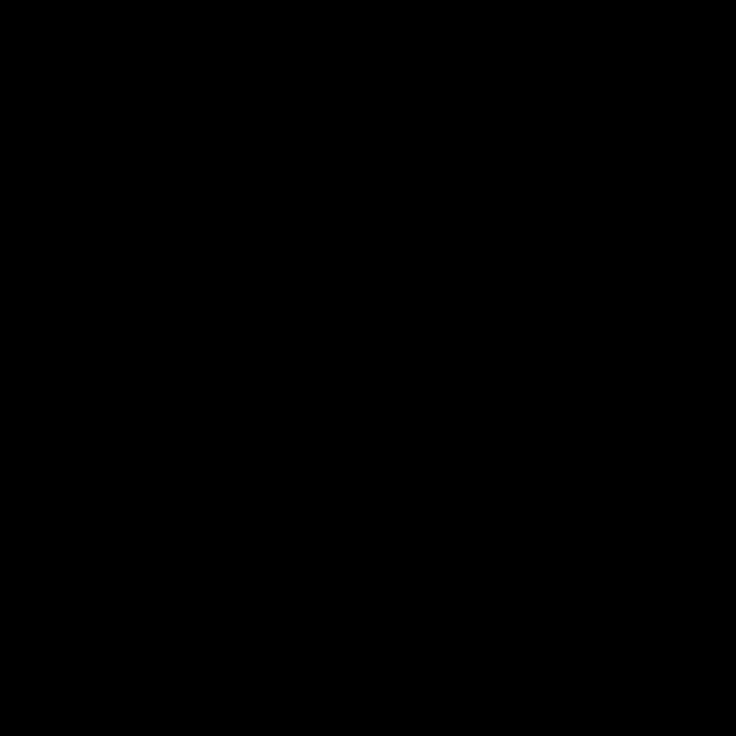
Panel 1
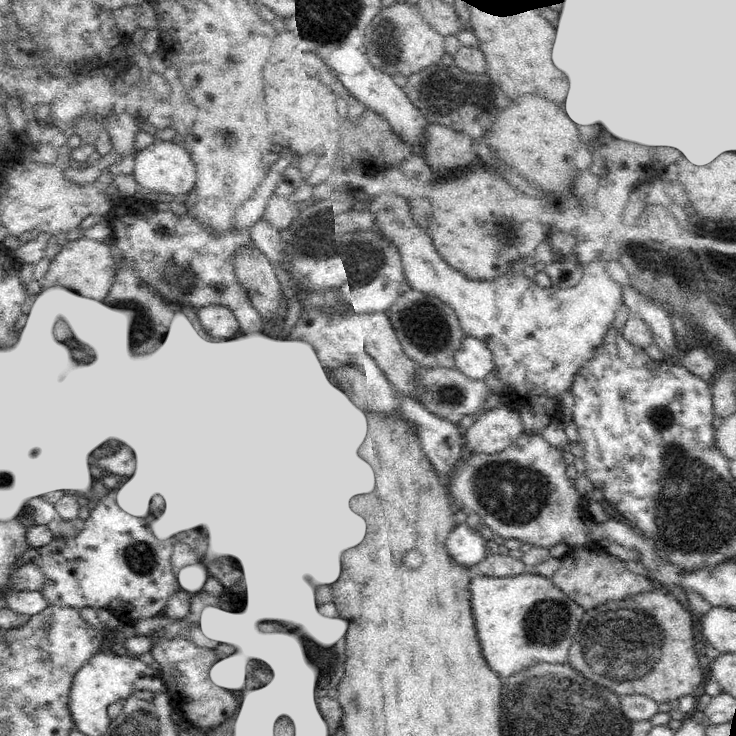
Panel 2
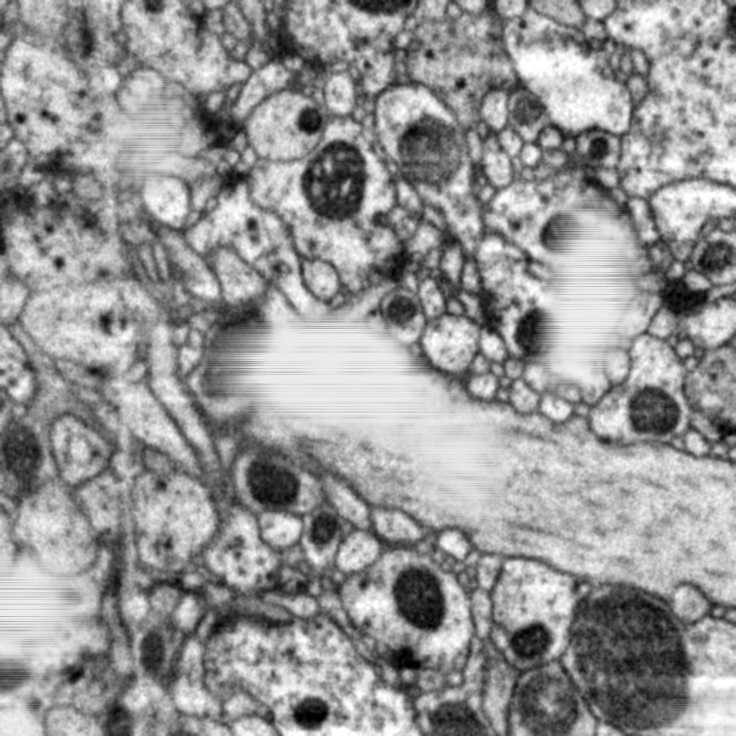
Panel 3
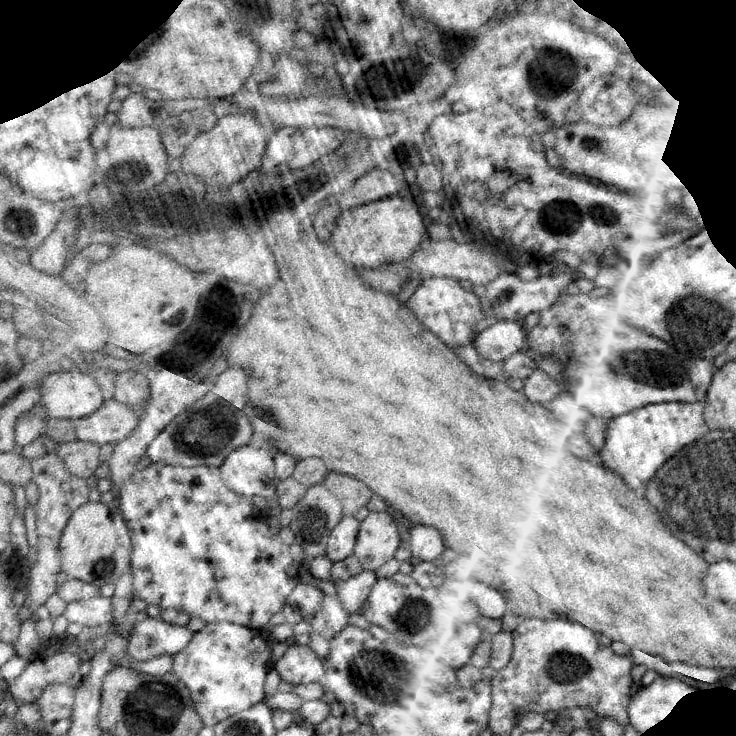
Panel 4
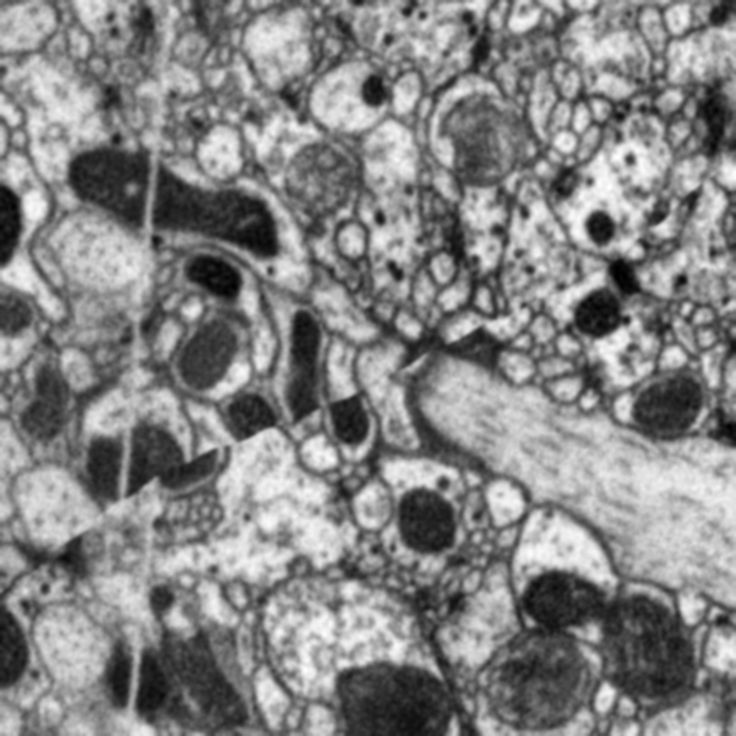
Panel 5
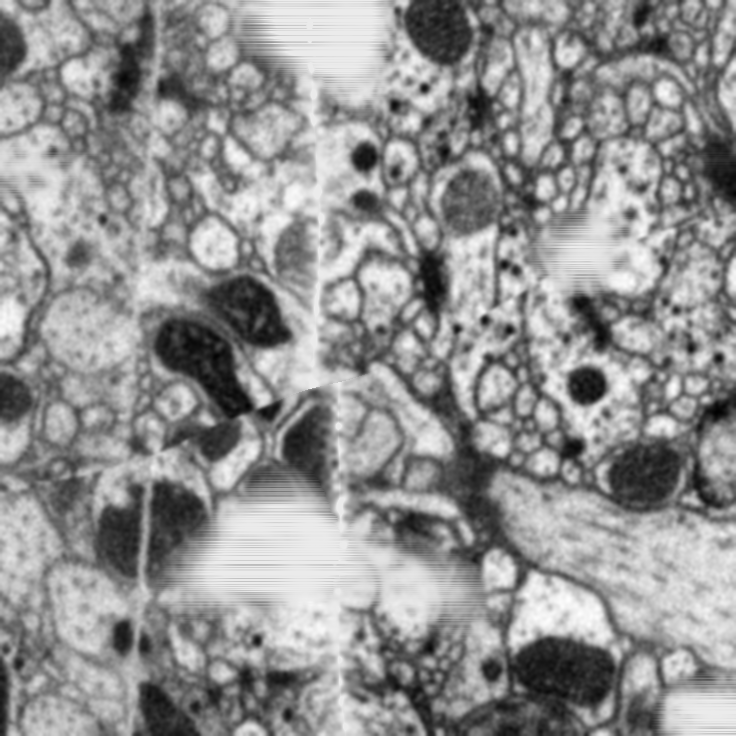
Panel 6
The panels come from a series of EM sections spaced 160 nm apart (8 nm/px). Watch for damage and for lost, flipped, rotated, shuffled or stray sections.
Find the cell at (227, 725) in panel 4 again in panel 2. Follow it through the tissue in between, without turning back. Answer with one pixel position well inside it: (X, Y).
(30, 512)

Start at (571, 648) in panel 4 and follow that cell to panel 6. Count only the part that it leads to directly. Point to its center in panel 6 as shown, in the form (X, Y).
(643, 475)

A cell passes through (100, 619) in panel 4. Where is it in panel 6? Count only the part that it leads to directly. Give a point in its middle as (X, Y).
(403, 158)

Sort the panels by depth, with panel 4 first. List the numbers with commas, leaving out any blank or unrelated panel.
4, 3, 2, 5, 6

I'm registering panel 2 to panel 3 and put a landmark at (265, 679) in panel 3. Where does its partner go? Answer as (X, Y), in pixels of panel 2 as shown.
(630, 359)

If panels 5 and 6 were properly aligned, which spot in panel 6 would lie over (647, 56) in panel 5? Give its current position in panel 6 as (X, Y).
(631, 111)

